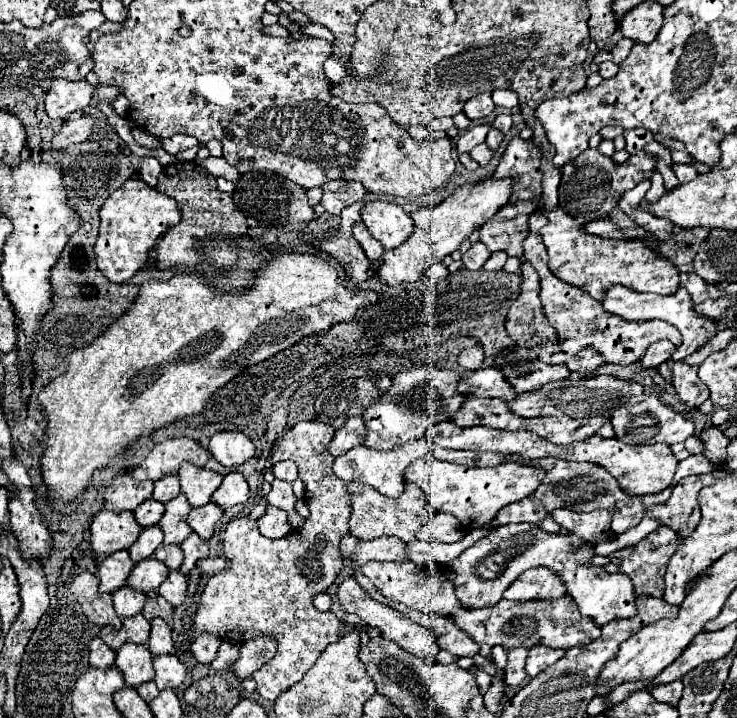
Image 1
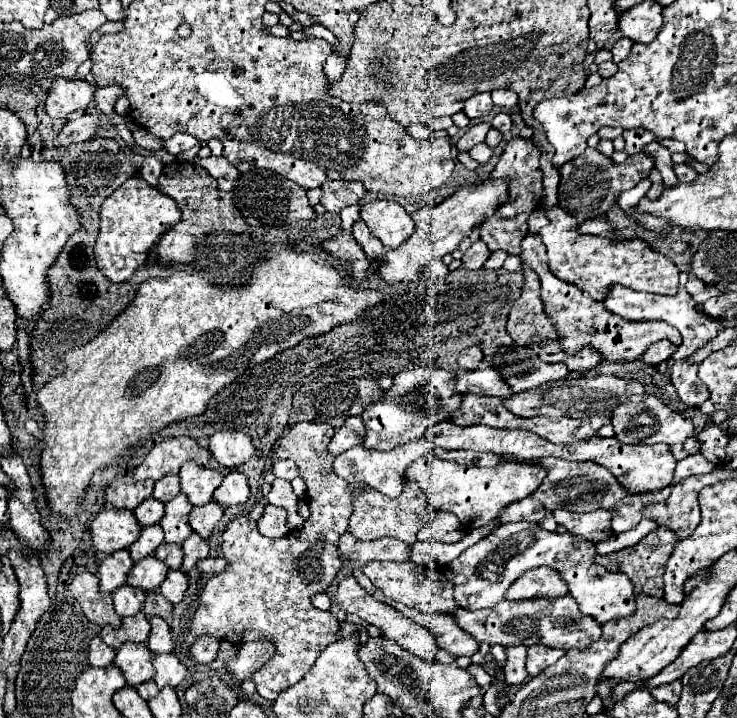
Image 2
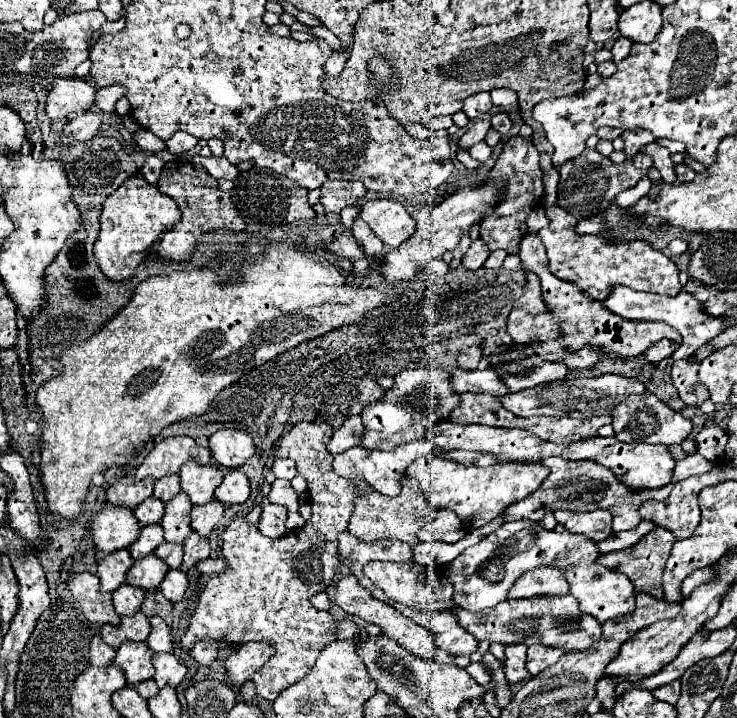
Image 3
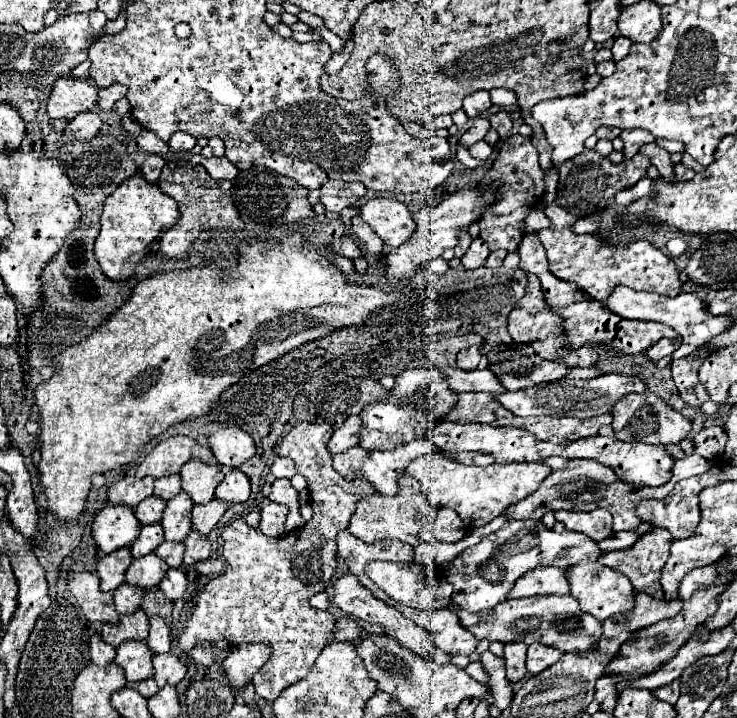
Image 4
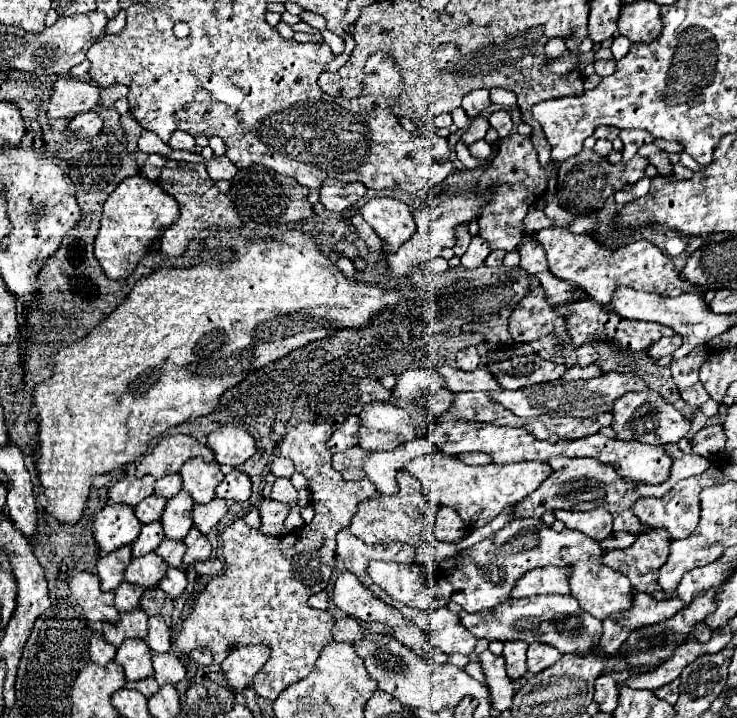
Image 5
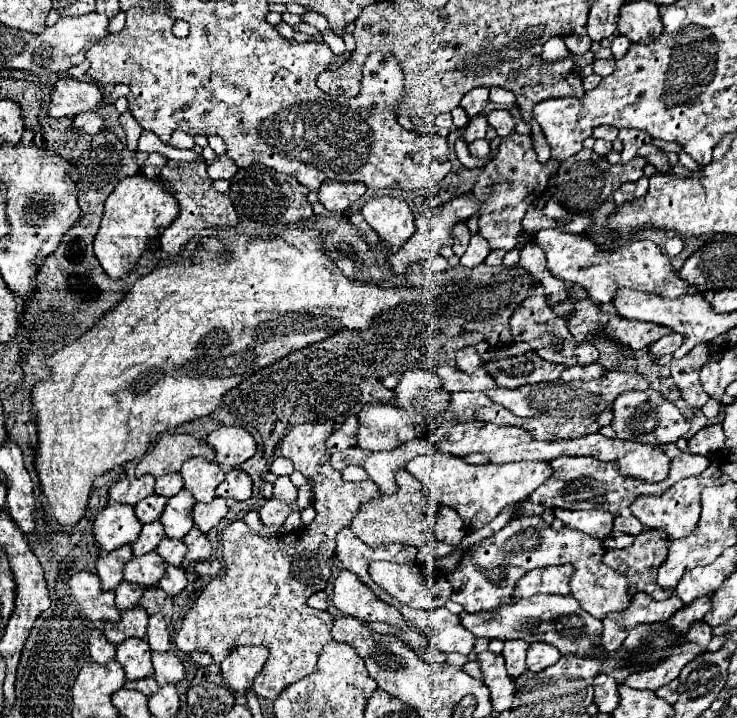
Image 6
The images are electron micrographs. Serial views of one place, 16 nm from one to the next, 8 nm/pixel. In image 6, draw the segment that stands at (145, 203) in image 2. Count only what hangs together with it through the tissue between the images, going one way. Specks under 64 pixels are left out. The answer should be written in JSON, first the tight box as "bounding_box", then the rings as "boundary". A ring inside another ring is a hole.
{"bounding_box":[94,174,178,280],"boundary":[[[142,174],[124,178],[106,198],[102,224],[94,238],[94,254],[104,272],[114,280],[126,278],[136,268],[140,256],[152,240],[158,238],[176,220],[176,216],[178,202],[170,192],[166,192],[160,180],[150,180]]]}

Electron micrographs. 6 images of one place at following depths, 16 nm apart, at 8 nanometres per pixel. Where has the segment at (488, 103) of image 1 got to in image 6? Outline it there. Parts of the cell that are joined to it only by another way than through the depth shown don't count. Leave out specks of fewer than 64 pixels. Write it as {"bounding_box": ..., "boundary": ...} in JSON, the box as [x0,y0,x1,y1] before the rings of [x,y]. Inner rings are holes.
{"bounding_box":[462,88,490,118],"boundary":[[[474,88],[474,90],[470,90],[464,98],[462,98],[462,108],[466,110],[466,114],[470,116],[470,118],[474,118],[474,116],[478,116],[478,114],[482,114],[484,112],[484,108],[486,108],[486,104],[488,104],[490,100],[488,100],[488,90],[486,88]]]}

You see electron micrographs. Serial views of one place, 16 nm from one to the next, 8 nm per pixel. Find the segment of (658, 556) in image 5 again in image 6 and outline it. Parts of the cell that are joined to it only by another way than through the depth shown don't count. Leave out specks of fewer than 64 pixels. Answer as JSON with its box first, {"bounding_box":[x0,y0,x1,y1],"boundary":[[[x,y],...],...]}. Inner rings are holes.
{"bounding_box":[603,530,670,600],"boundary":[[[646,530],[636,536],[634,544],[622,550],[612,550],[603,556],[603,563],[630,578],[630,592],[646,592],[656,600],[666,600],[670,592],[658,586],[656,572],[668,556],[668,536],[656,530]]]}

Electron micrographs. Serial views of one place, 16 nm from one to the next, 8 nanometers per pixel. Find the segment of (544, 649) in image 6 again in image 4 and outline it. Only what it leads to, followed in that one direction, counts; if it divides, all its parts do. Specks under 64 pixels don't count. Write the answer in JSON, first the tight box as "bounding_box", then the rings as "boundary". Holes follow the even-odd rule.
{"bounding_box":[526,644,562,674],"boundary":[[[532,644],[528,648],[528,660],[526,660],[526,668],[530,674],[538,674],[542,670],[546,670],[548,666],[556,664],[560,660],[562,652],[558,648],[552,646],[544,646],[544,644]]]}

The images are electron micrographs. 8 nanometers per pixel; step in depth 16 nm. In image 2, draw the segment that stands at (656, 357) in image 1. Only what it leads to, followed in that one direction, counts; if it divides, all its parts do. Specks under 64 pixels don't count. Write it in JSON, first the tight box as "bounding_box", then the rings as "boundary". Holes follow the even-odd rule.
{"bounding_box":[642,340,678,366],"boundary":[[[660,340],[660,342],[656,342],[656,344],[652,344],[648,348],[644,356],[642,356],[642,360],[644,360],[644,364],[646,365],[658,366],[662,360],[670,358],[670,354],[677,348],[678,346],[675,344],[670,346],[668,340]]]}

